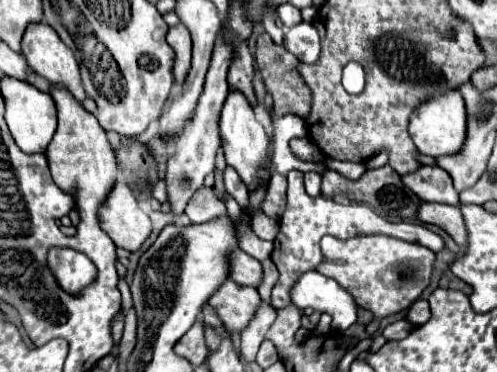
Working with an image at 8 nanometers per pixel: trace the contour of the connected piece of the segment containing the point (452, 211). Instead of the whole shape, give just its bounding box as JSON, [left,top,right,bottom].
[417,202,467,250]

